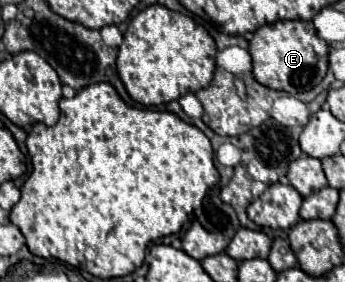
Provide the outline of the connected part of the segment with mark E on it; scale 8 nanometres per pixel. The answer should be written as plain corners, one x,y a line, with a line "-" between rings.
276,21
260,27
250,41
252,75
264,87
298,95
316,87
328,69
328,43
318,37
312,21

